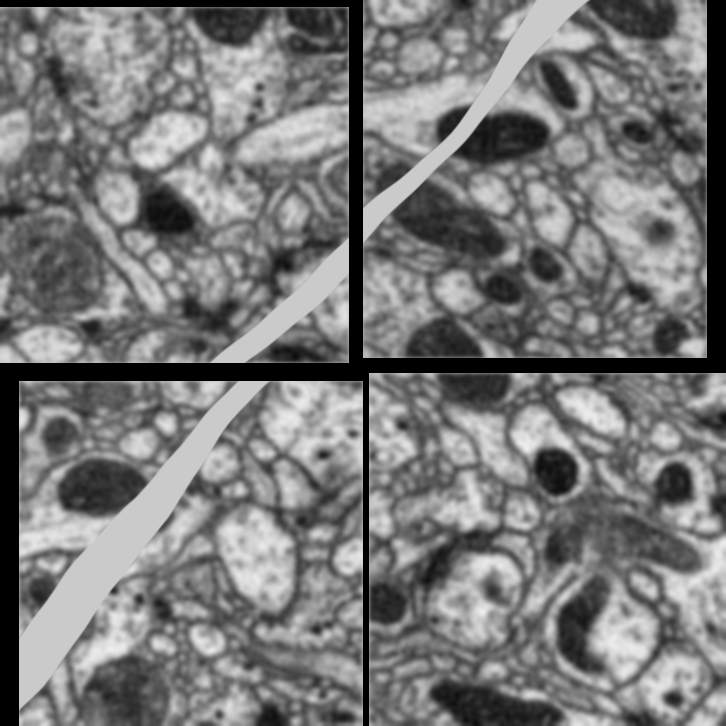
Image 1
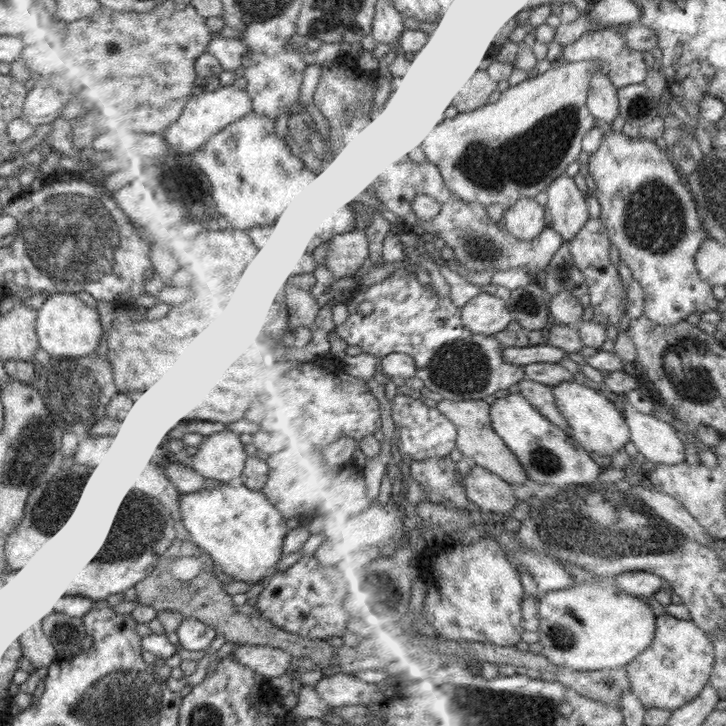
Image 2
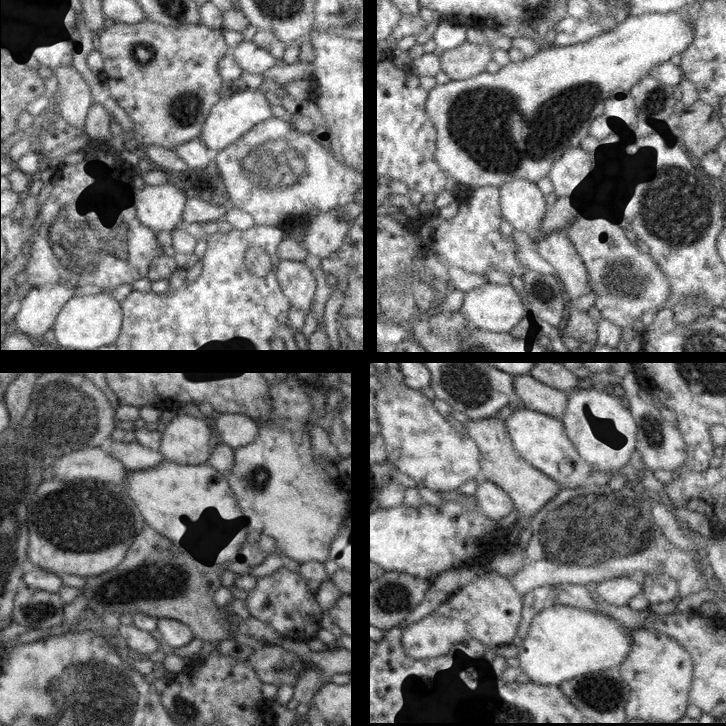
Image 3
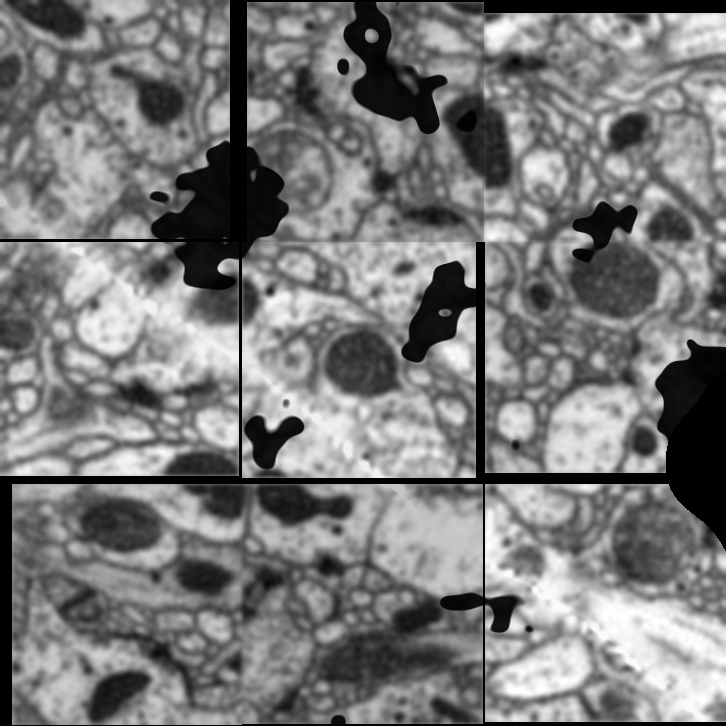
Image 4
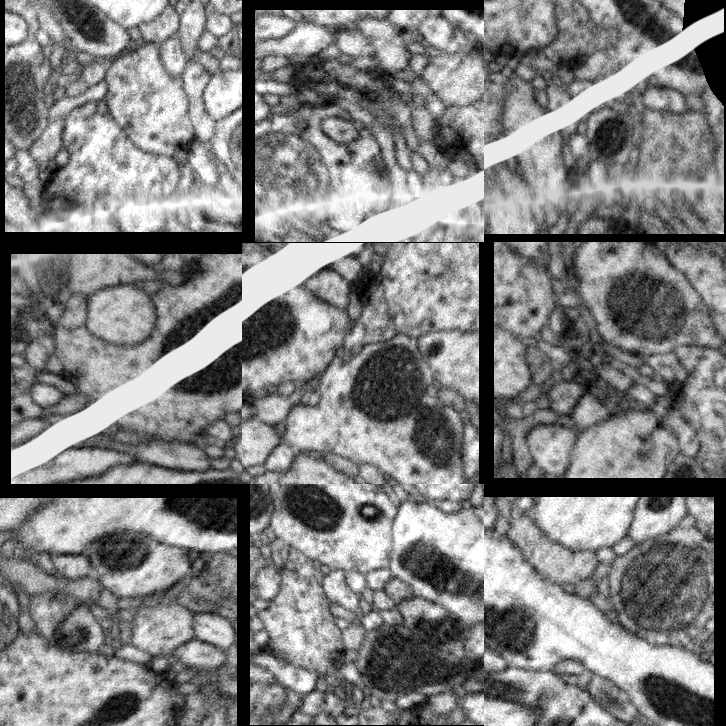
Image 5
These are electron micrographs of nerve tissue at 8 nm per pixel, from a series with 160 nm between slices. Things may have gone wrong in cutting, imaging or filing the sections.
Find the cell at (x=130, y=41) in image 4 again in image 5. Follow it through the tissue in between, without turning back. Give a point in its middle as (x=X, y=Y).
(x=168, y=23)

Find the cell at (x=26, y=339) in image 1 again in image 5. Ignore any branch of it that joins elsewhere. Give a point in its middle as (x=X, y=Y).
(x=120, y=316)

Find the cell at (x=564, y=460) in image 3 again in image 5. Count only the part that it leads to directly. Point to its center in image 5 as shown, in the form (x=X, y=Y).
(x=550, y=444)

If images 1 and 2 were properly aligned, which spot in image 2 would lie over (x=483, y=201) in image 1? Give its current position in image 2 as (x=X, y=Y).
(x=517, y=219)

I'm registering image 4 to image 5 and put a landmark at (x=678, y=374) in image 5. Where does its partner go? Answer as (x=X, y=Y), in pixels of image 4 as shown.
(x=644, y=349)

